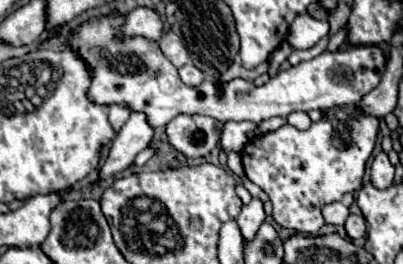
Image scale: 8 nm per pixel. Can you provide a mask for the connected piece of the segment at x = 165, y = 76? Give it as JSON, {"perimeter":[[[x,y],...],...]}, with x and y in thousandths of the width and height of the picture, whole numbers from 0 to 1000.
{"perimeter":[[[275,64],[275,72],[231,72],[211,95],[201,95],[191,117],[176,125],[176,178],[236,254],[236,299],[226,314],[226,383],[251,398],[300,390],[315,398],[325,420],[355,420],[365,451],[375,451],[380,481],[414,473],[429,443],[449,428],[494,428],[519,436],[543,458],[628,458],[648,466],[653,451],[672,443],[712,443],[727,420],[772,420],[772,413],[816,413],[831,398],[861,398],[861,390],[891,390],[901,360],[911,360],[921,337],[931,337],[945,307],[945,277],[955,269],[955,201],[935,170],[866,170],[831,201],[806,193],[787,208],[772,231],[752,231],[732,254],[717,254],[712,269],[692,269],[682,292],[667,299],[667,314],[638,330],[628,307],[608,299],[578,299],[563,314],[543,314],[533,299],[504,307],[494,330],[464,330],[439,277],[439,254],[400,201],[390,155],[365,148],[315,148],[295,155],[295,110],[300,110],[305,64]]]}

